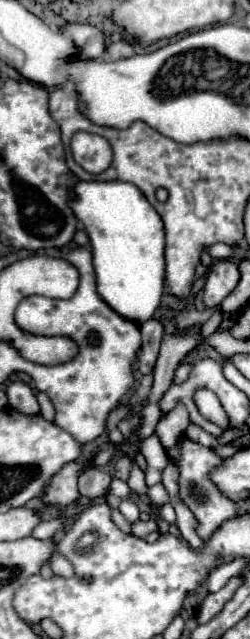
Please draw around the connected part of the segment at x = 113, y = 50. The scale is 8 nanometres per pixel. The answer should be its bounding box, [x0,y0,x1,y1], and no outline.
[107,40,133,58]

